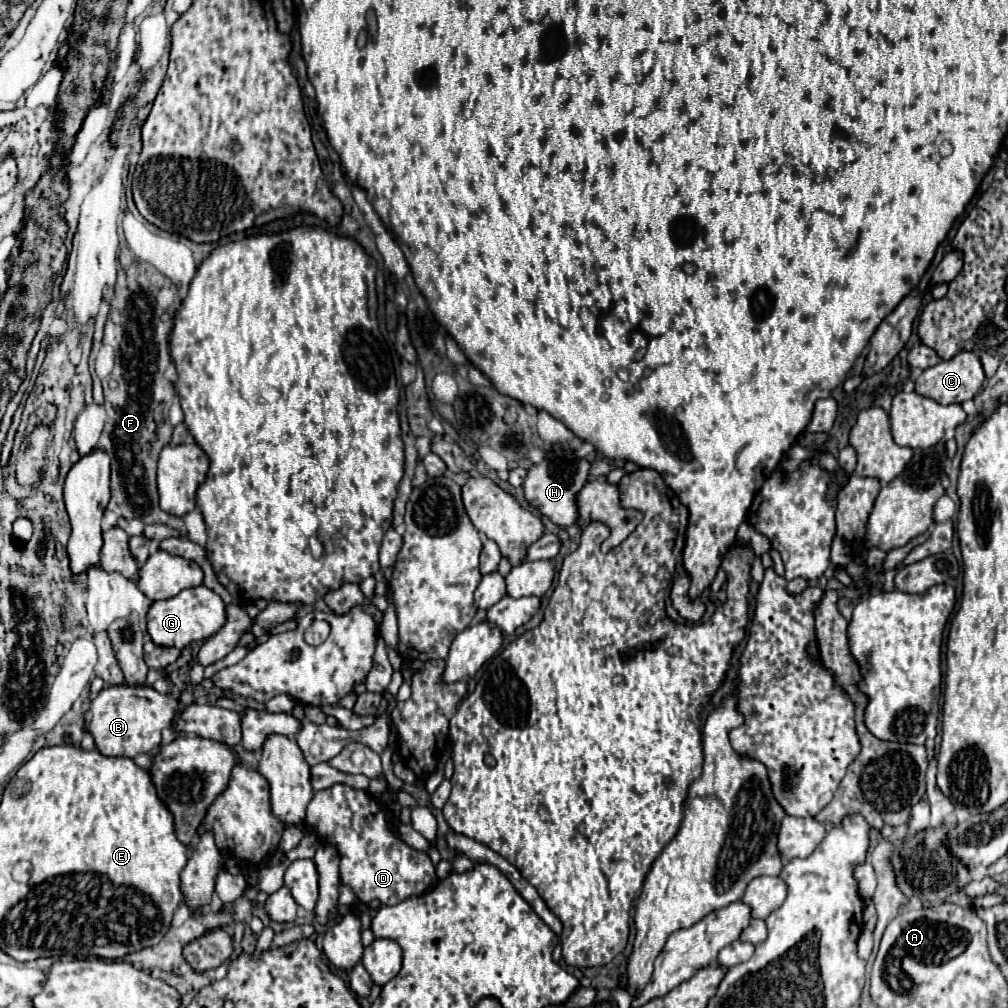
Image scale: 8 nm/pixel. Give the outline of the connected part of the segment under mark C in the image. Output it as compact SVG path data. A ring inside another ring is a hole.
M960 351L948 361L940 361L934 367L924 369L914 385L916 393L934 399L940 405L964 403L974 399L984 381L984 369L978 355Z

